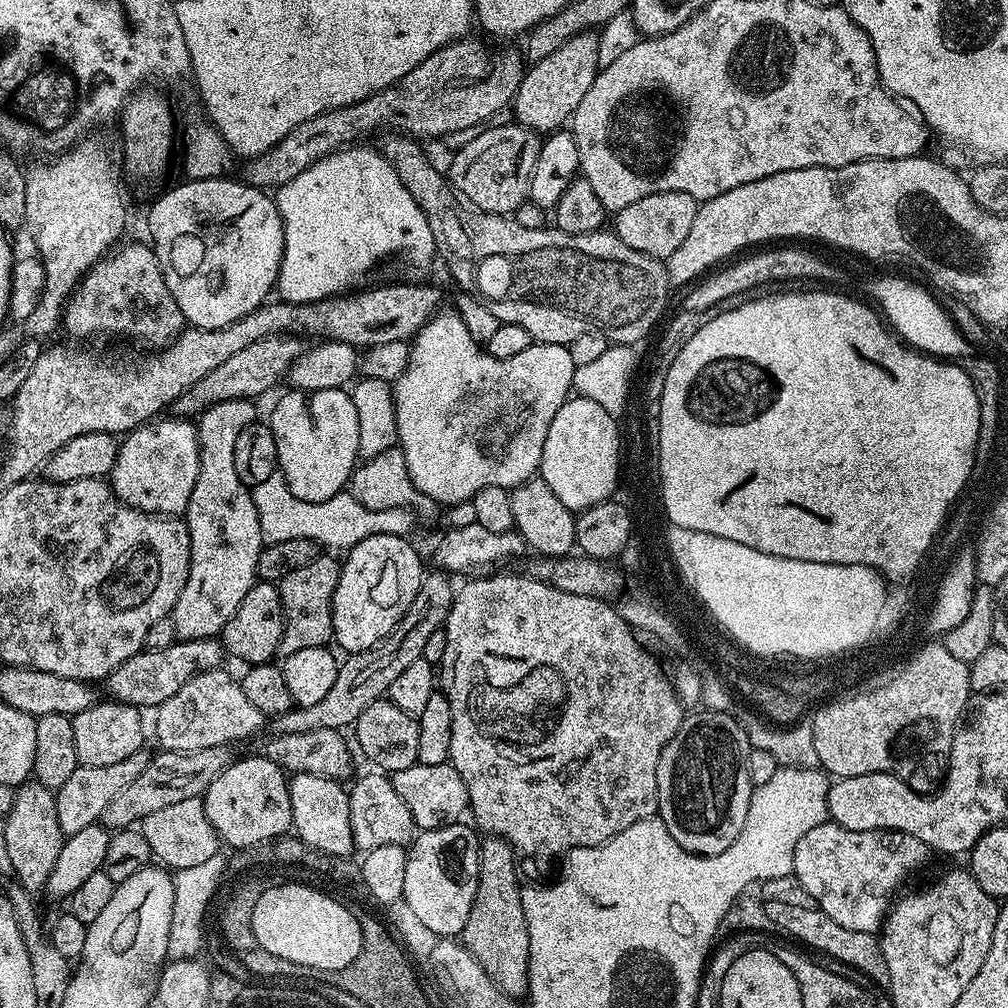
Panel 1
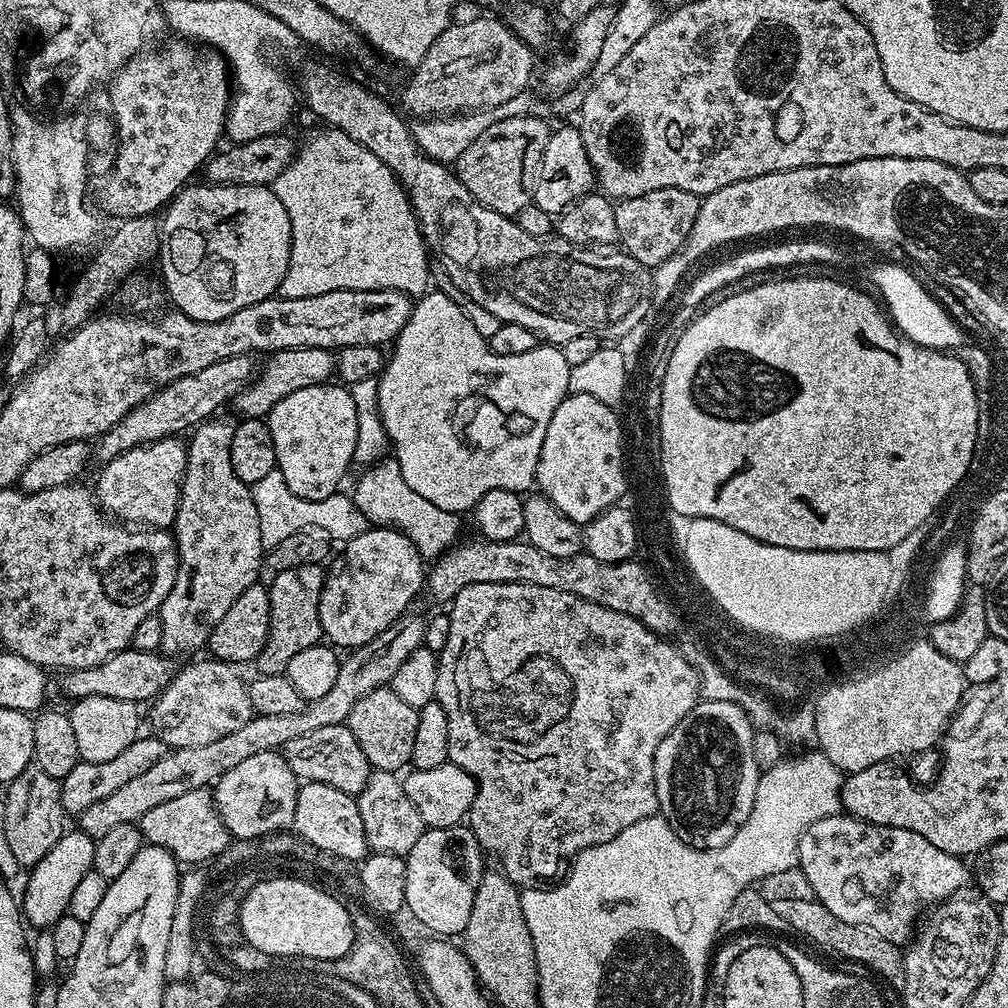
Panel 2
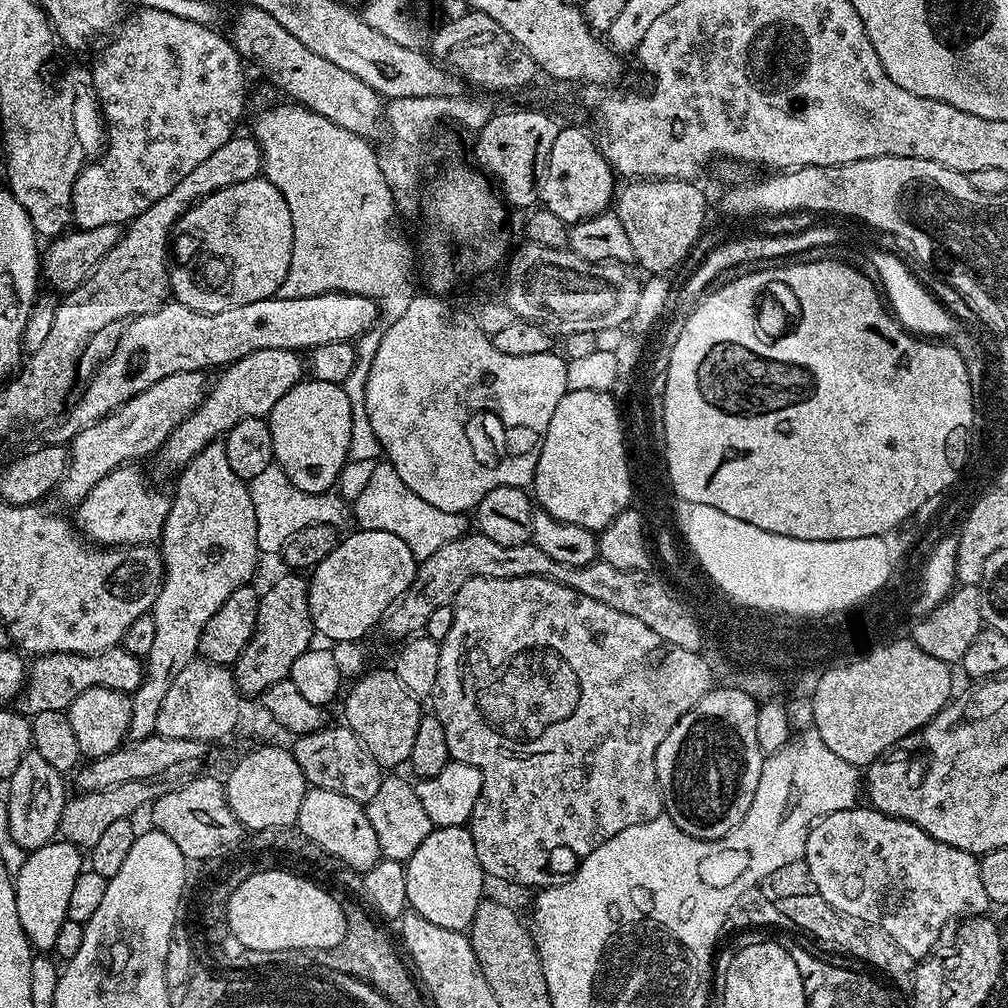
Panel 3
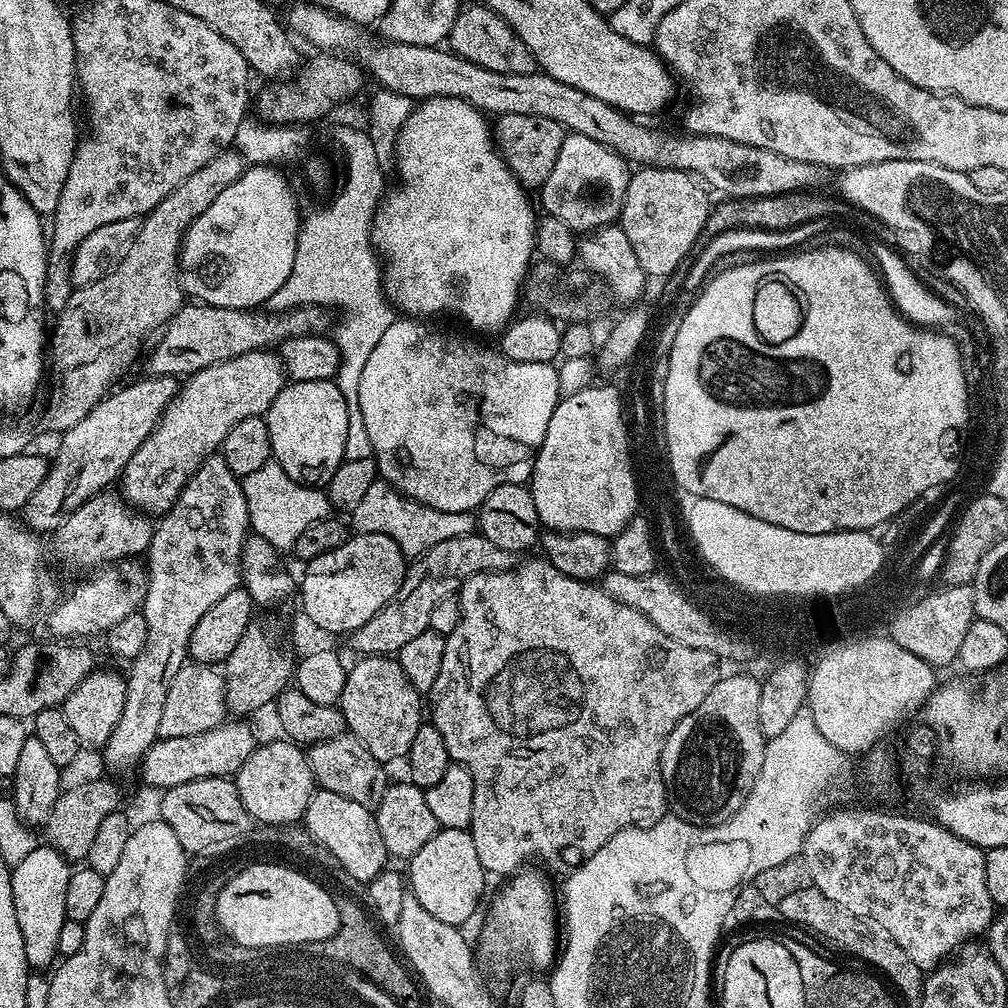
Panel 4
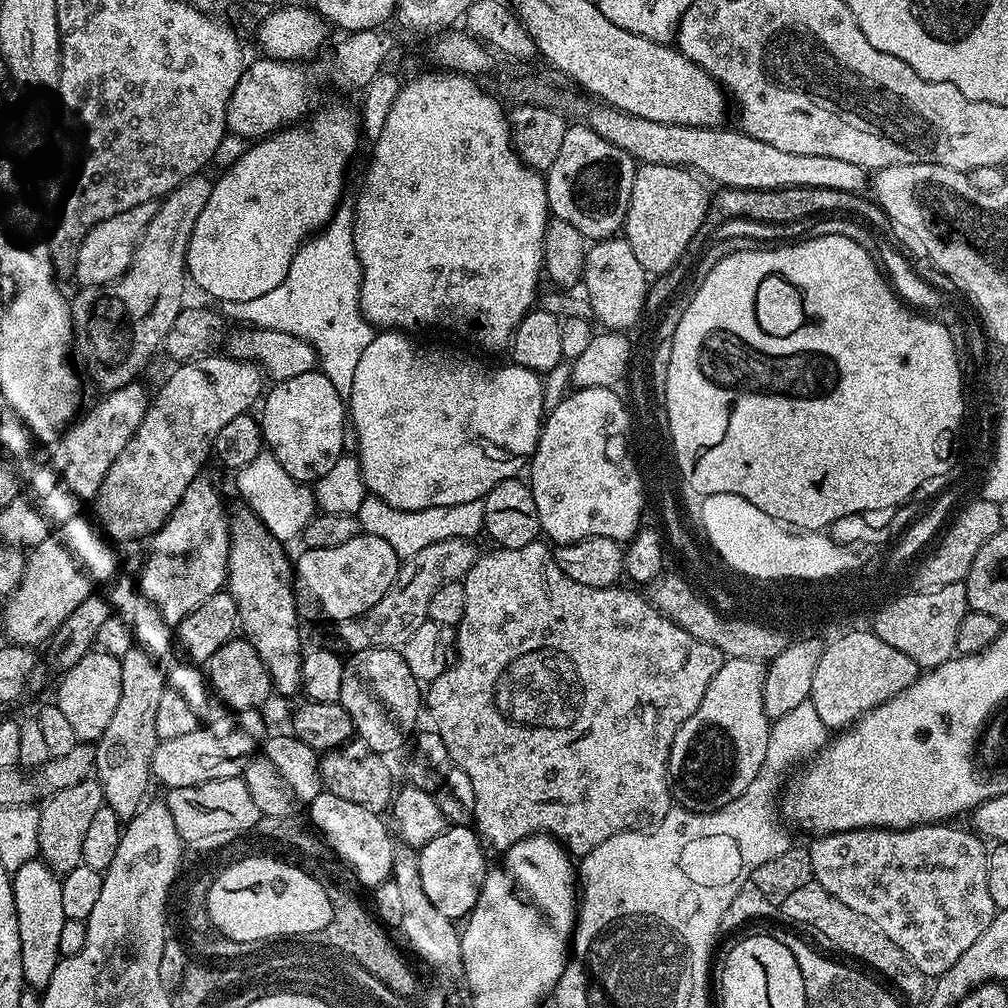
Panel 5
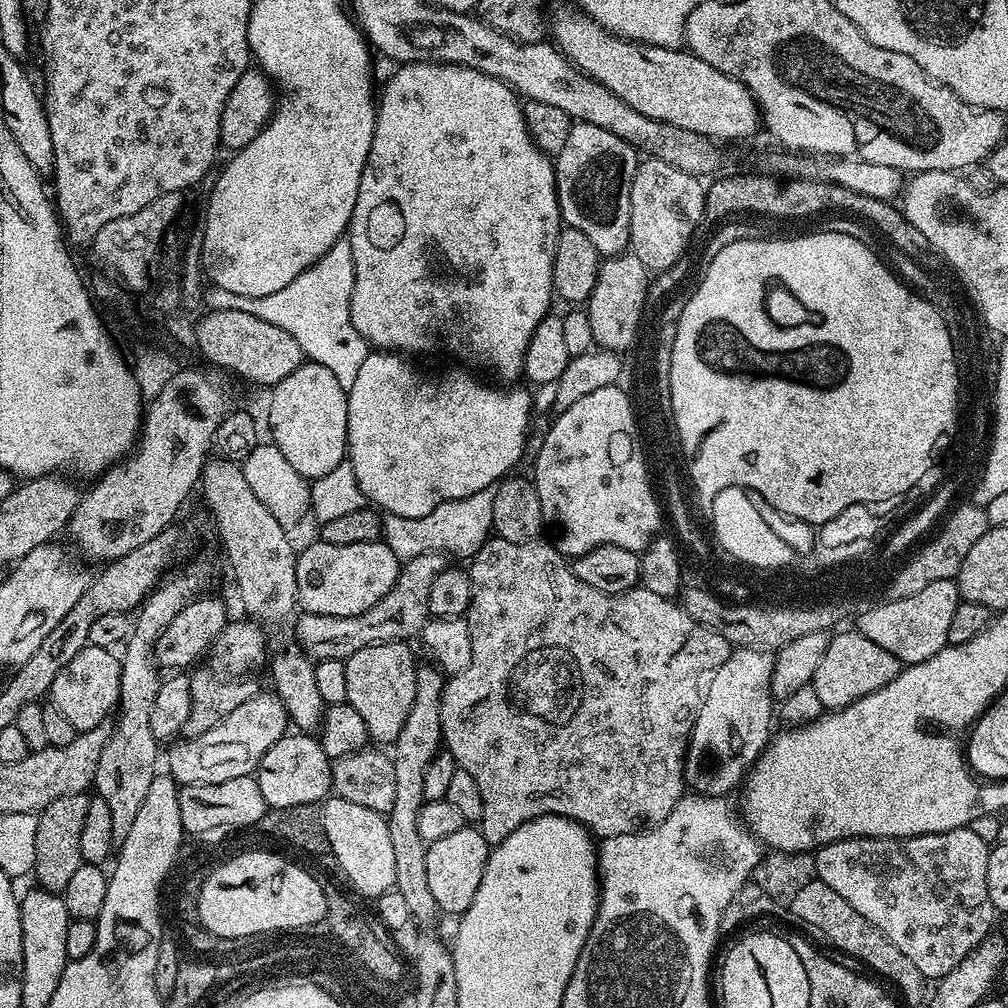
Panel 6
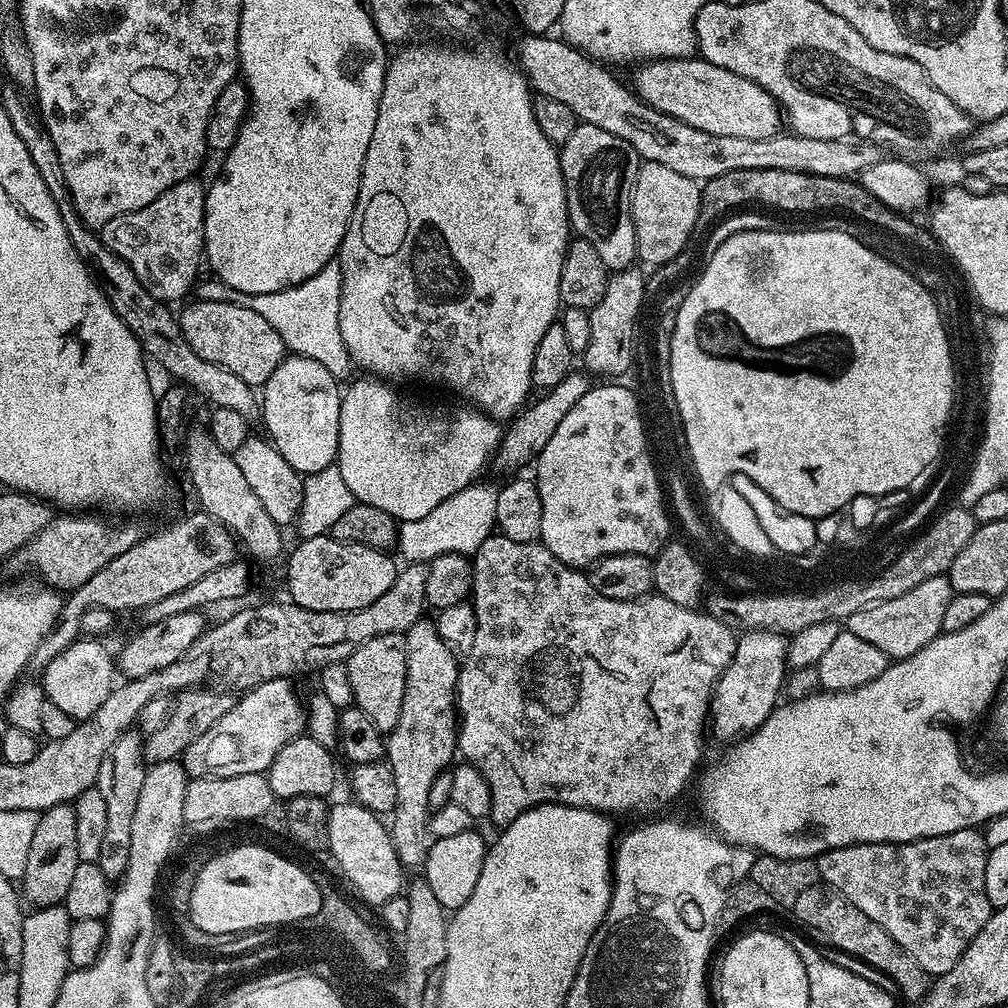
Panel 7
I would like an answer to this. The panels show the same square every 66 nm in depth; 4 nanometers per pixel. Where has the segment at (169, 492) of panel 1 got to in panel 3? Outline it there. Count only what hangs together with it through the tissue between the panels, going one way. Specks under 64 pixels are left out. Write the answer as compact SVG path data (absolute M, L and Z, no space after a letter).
M136 466L115 468L82 502L75 505L76 524L81 536L97 546L155 545L160 539L168 517L167 495L148 485L148 480Z

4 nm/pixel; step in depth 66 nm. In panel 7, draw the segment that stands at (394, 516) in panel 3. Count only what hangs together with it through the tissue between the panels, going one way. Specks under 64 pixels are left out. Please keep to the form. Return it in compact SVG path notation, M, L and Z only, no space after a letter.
M477 482L444 499L426 514L426 518L403 521L397 529L397 549L404 556L403 559L409 563L426 564L438 554L475 555L482 542L493 535L498 514L500 489L495 483L484 483Z

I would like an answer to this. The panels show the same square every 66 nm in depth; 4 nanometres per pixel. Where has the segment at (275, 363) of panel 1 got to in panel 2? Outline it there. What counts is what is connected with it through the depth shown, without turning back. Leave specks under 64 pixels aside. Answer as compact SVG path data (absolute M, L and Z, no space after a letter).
M252 356L226 358L222 362L214 362L214 366L206 366L206 370L198 370L198 374L186 374L186 378L178 378L167 384L161 392L156 392L149 400L142 402L122 422L118 422L99 437L94 452L101 456L101 461L112 460L126 450L134 450L140 444L152 444L156 440L164 440L167 436L187 433L195 429L197 424L215 417L224 403L231 401L244 385L253 379Z

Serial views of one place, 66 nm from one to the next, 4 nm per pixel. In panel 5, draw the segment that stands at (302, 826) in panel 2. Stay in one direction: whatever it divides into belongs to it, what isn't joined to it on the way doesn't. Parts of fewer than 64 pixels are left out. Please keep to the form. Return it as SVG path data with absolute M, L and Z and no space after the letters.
M322 790L314 798L314 802L308 805L306 816L309 816L307 819L314 825L315 831L322 834L324 843L335 853L336 860L341 862L355 877L357 885L365 884L368 890L375 890L379 884L384 884L388 881L392 875L394 836L390 831L389 825L387 823L384 825L380 821L383 820L381 813L371 812L366 810L366 806L358 806L355 802L346 802L346 798L338 798L338 794L330 794Z

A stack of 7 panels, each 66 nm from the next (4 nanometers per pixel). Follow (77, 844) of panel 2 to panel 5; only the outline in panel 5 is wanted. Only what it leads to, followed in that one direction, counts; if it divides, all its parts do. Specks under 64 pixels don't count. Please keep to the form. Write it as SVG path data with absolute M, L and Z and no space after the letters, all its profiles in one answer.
M37 858L26 862L12 876L12 893L18 918L18 938L22 946L22 974L29 989L42 990L50 982L58 962L62 959L58 941L62 934L65 918L62 914L61 877L47 868Z

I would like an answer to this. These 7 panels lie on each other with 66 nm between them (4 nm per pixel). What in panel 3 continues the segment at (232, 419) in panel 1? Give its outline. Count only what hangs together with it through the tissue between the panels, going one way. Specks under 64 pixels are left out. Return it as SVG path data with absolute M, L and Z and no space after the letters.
M223 443L207 444L186 467L180 469L175 480L176 493L171 493L166 526L158 541L158 551L164 560L164 581L150 609L154 638L146 658L144 680L138 690L131 693L128 740L141 740L155 733L158 710L166 699L166 690L170 690L172 679L182 674L190 661L197 659L206 622L210 622L210 618L222 610L222 602L226 602L234 590L253 579L251 576L256 572L256 559L262 556L258 546L258 522L254 522L254 502L250 502L246 481L230 470Z

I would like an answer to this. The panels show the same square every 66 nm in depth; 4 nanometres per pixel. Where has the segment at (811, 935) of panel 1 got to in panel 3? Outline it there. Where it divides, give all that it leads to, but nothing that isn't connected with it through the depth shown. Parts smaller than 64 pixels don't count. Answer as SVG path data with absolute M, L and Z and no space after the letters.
M815 892L797 894L795 898L786 898L779 901L779 906L793 929L801 928L802 931L809 932L814 939L821 940L826 947L833 948L834 951L841 952L844 956L853 956L854 959L861 960L864 964L869 964L869 966L864 965L869 969L877 968L877 970L872 969L877 973L885 972L904 991L904 994L911 993L912 977L916 975L917 961L912 960L910 954L906 954L906 950L902 950L902 946L898 946L898 942L894 942L894 938L886 934L886 930L834 910L834 906L826 902L826 898L816 895Z

